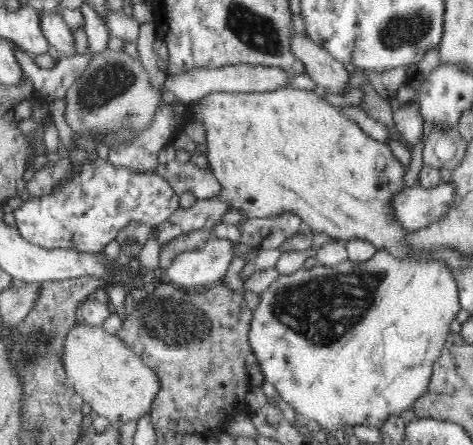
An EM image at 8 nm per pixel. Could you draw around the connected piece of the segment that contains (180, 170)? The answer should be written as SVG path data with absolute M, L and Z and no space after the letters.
M190 160L159 164L155 171L169 182L177 195L190 191L198 199L211 199L221 191L221 184L209 167L201 169Z

